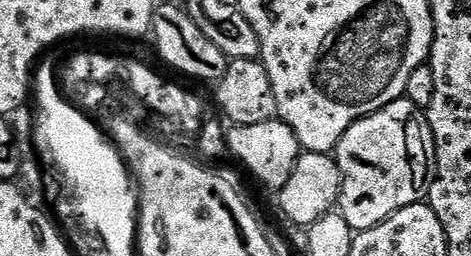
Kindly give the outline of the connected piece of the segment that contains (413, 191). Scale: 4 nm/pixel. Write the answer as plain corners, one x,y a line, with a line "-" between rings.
406,96
394,100
378,112
356,121
337,144
334,157
342,176
339,214
354,232
374,228
382,224
382,220
394,216
394,212
424,202
428,197
428,183
434,173
436,145
427,113

